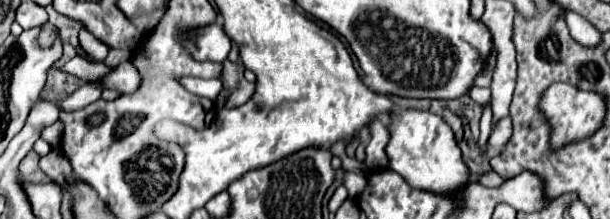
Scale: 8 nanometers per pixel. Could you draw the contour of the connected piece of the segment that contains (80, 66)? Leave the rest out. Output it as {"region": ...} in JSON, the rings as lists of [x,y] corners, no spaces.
{"region":[[[81,55],[73,57],[73,59],[67,61],[65,65],[61,65],[59,69],[65,71],[65,73],[75,75],[75,77],[79,77],[79,79],[85,79],[85,81],[89,81],[89,83],[95,81],[95,79],[99,79],[99,77],[103,77],[103,75],[107,75],[107,73],[111,71],[111,67],[89,63],[89,61],[85,61]]]}

